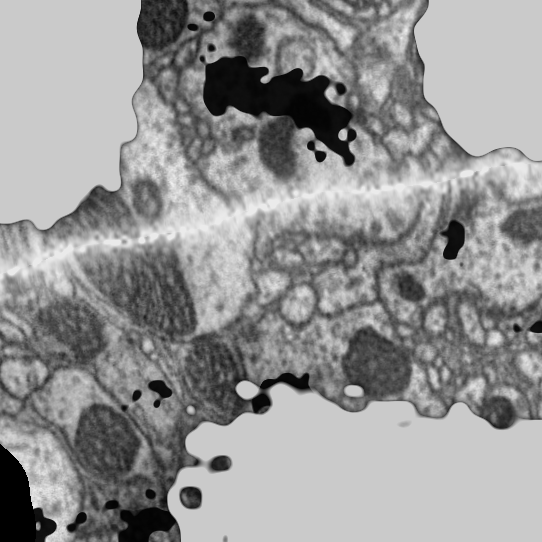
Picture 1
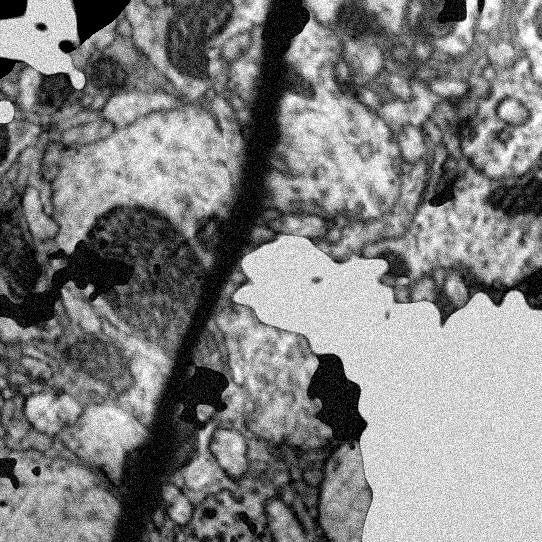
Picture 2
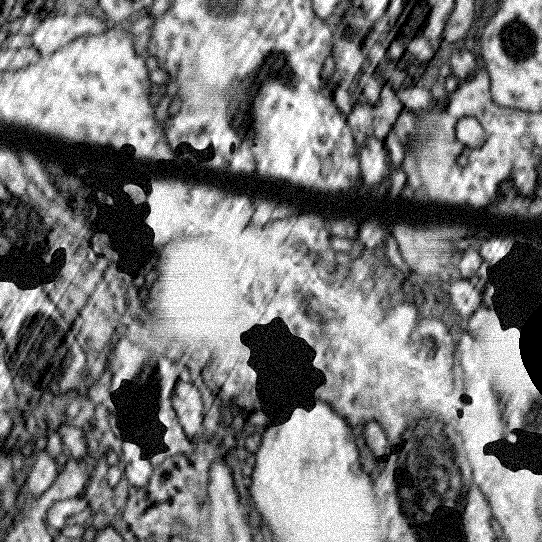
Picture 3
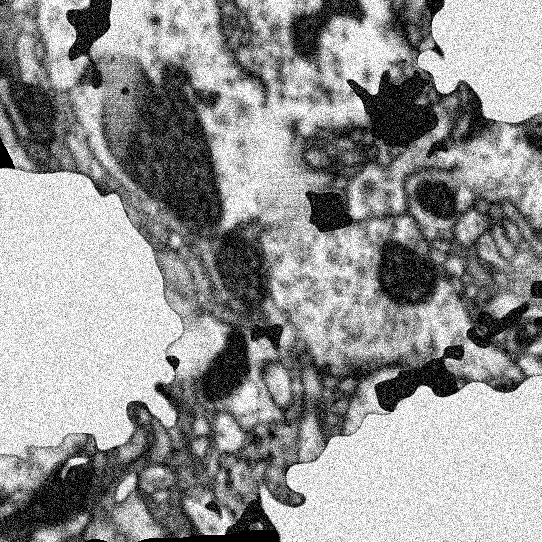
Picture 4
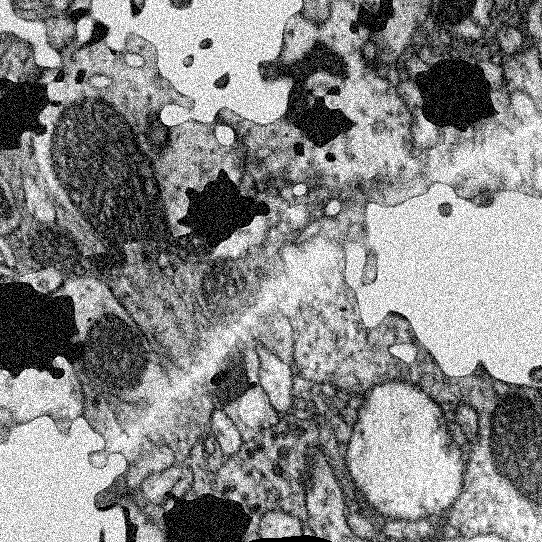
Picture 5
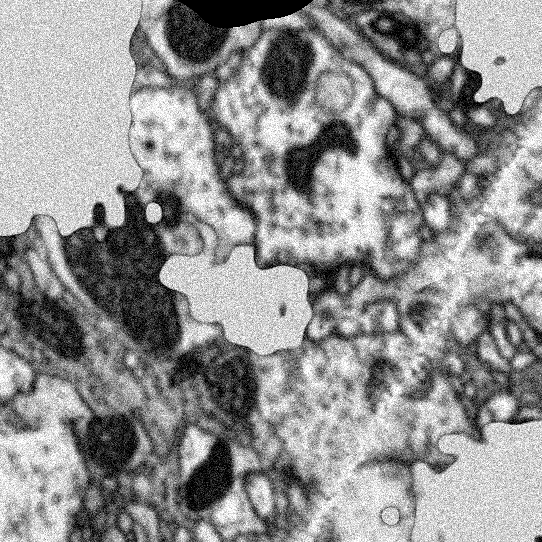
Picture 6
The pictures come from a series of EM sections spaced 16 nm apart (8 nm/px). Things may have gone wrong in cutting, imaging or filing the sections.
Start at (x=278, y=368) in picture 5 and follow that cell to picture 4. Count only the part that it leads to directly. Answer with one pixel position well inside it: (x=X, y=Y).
(x=277, y=376)

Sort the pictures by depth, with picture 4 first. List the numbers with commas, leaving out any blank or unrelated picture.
4, 6, 3, 2, 1, 5

